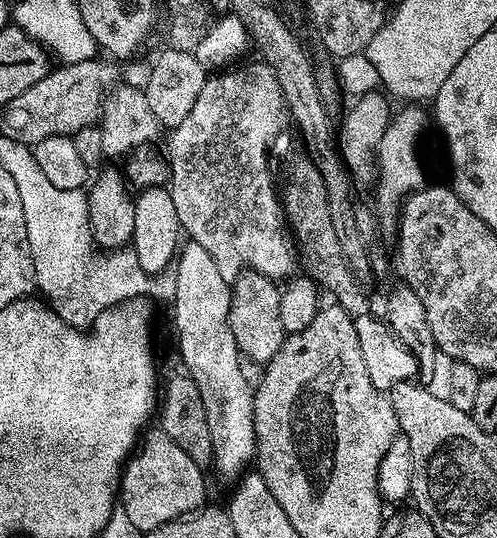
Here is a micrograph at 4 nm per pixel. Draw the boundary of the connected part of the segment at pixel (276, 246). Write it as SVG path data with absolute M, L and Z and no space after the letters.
M263 61L255 62L207 78L204 89L200 89L200 97L196 97L196 105L192 105L192 113L169 132L168 190L172 205L176 205L178 223L189 242L200 245L216 260L220 277L231 284L247 269L258 271L267 279L289 280L294 271L294 253L296 255L291 240L286 240L288 220L279 188L278 191L274 188L274 171L270 168L270 146L281 137L286 126L291 126L290 109L276 73Z

